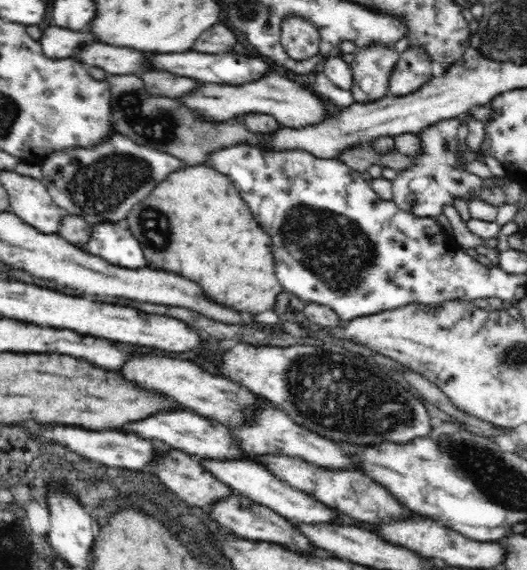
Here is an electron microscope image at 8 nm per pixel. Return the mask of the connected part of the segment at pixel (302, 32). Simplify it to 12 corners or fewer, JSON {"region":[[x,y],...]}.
{"region":[[298,16],[281,22],[281,44],[293,60],[319,52],[315,25]]}

